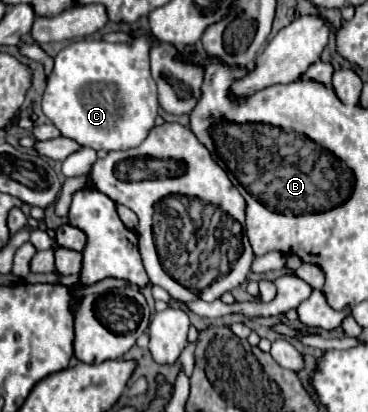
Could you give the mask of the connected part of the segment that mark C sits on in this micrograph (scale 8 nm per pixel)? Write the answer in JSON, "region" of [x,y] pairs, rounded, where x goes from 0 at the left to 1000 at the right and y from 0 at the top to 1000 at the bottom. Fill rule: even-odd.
{"region":[[[405,80],[361,90],[361,104],[291,104],[291,100],[198,100],[149,138],[149,163],[128,187],[117,226],[117,274],[166,318],[171,333],[215,342],[226,357],[258,367],[345,367],[389,347],[421,303],[432,269],[427,206],[405,172],[405,119],[416,90]]]}

